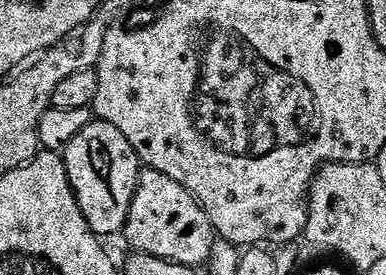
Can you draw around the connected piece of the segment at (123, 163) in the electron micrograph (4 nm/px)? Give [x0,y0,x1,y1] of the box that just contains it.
[62,119,141,239]

